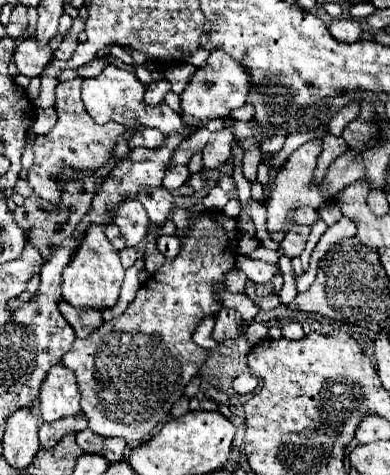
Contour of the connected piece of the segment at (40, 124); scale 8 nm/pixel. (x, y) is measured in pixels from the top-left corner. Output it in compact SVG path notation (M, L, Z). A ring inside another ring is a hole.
M53 107L39 109L37 115L35 115L35 121L31 125L31 131L35 135L45 135L53 125L55 125L55 109Z

